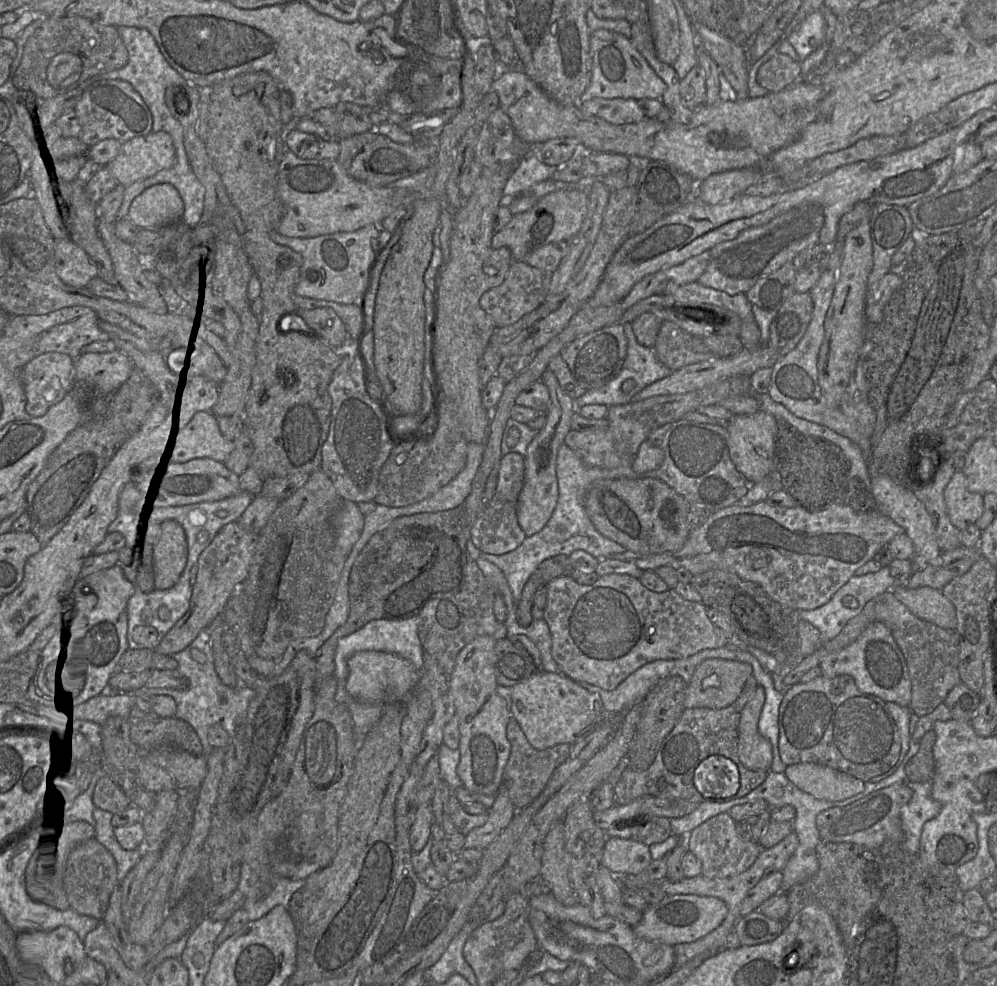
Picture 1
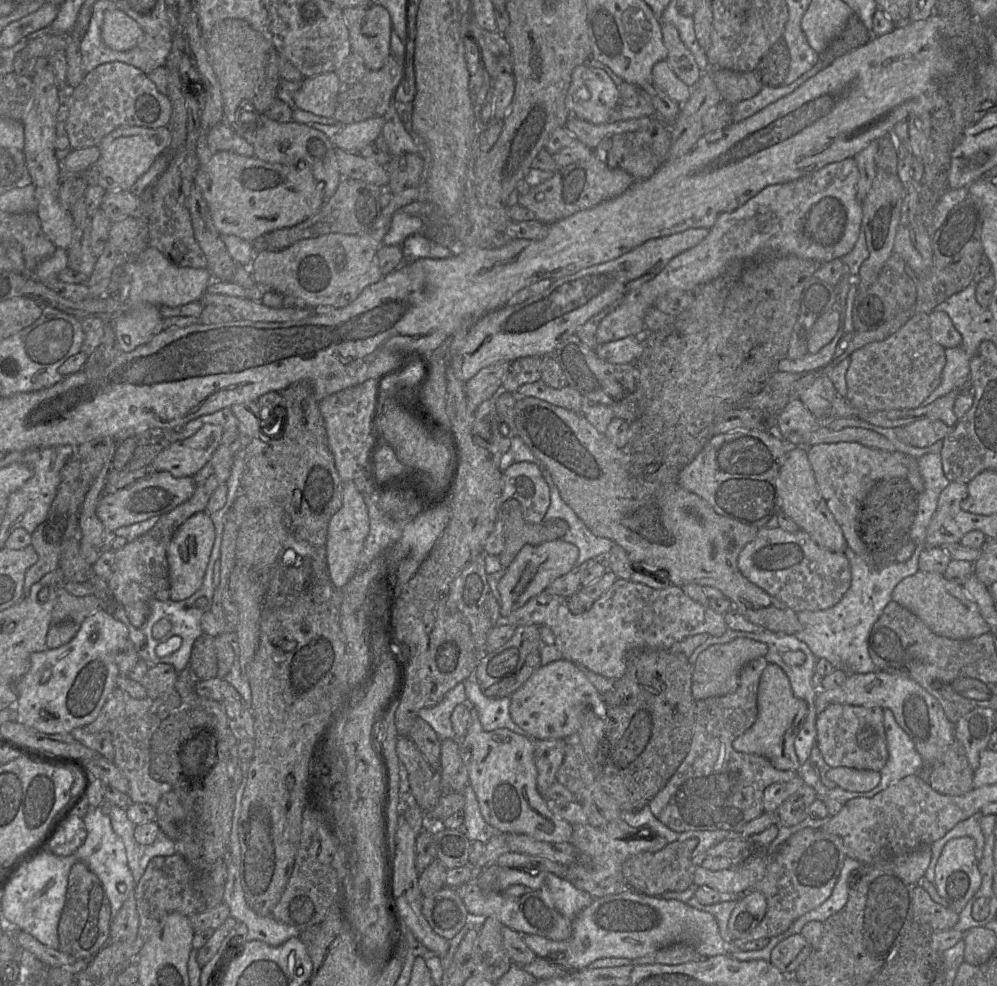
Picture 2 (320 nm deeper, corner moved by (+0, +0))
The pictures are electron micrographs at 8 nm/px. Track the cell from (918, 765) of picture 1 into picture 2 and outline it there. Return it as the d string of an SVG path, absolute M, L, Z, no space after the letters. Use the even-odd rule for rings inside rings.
M957 740L931 765L926 765L926 768L917 774L932 789L944 795L959 796L974 788L974 771L968 763L964 748Z

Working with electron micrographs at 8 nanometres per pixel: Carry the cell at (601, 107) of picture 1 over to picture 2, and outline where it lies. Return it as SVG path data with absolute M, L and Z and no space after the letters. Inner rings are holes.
M582 64L572 72L565 107L570 117L596 125L609 123L619 94L605 71Z

